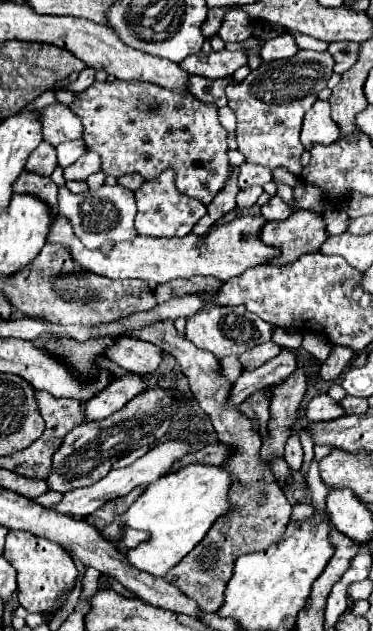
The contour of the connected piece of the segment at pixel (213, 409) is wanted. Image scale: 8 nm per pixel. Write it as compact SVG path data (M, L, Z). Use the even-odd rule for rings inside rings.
M159 321L155 325L147 325L147 329L129 335L155 343L157 347L161 347L163 351L171 353L177 359L177 363L181 365L183 373L189 379L189 387L199 407L211 417L219 443L231 449L229 459L221 465L231 473L229 513L219 517L215 525L207 531L205 539L191 553L187 553L187 557L183 557L179 565L175 565L165 575L167 581L171 581L183 595L187 595L199 605L199 613L215 613L223 603L223 591L227 581L231 579L235 557L241 557L245 553L265 551L271 545L279 543L289 523L291 503L287 501L283 487L275 481L267 463L265 465L261 463L261 435L253 429L251 419L243 415L237 405L231 403L233 383L227 381L225 375L221 373L219 361L211 353L197 349L191 341L179 337L179 333L173 327L173 321Z

